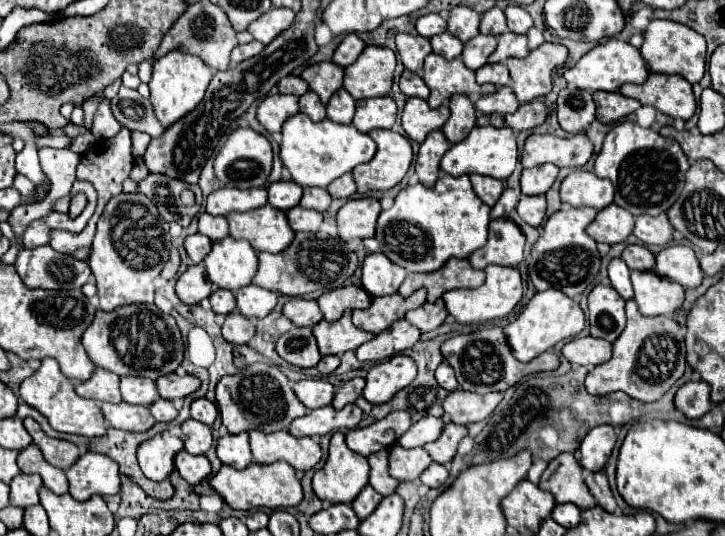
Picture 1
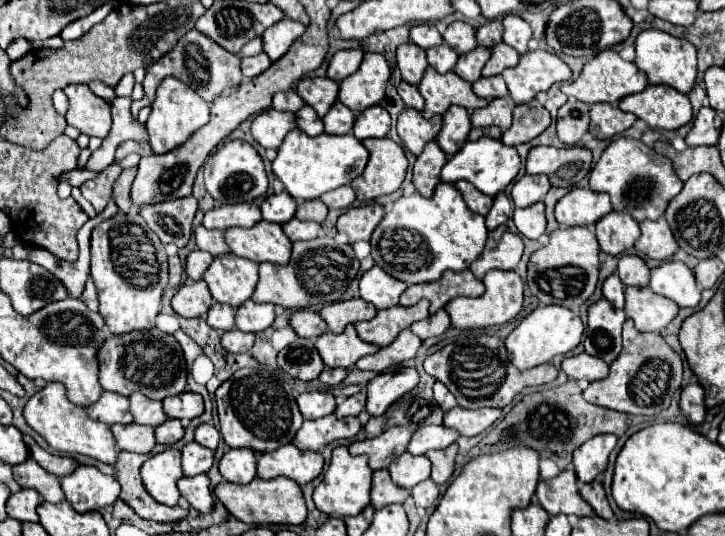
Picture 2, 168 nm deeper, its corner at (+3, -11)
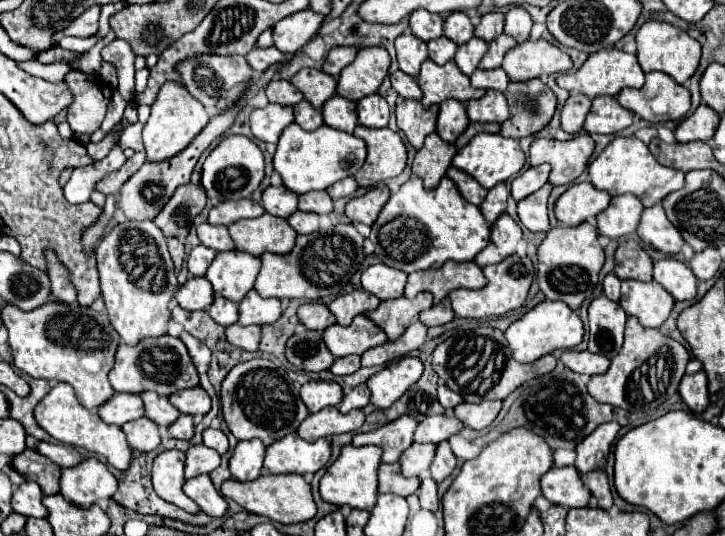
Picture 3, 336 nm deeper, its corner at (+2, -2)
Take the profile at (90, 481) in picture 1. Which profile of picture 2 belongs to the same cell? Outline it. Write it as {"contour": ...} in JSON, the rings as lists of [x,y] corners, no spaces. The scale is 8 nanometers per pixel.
{"contour":[[[80,465],[62,479],[62,491],[78,513],[88,513],[112,505],[120,495],[120,483],[96,467]]]}

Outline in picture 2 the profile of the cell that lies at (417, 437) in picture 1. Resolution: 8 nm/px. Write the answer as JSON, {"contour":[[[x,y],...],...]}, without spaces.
{"contour":[[[424,425],[414,433],[408,445],[408,453],[424,455],[430,449],[444,449],[452,445],[458,437],[460,433],[456,429],[448,429],[444,425]]]}

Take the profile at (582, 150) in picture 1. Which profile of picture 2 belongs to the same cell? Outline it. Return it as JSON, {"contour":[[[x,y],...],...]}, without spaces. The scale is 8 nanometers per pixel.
{"contour":[[[532,147],[526,159],[526,173],[548,175],[552,187],[574,187],[590,167],[592,151],[586,147]]]}

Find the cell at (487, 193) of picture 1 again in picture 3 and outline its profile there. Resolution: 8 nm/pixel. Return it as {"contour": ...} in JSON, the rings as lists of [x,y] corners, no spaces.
{"contour":[[[453,166],[447,170],[447,176],[457,184],[461,196],[463,196],[467,202],[481,206],[481,202],[483,202],[485,196],[487,196],[487,190],[485,190],[475,178],[471,178],[469,174],[465,174],[463,170],[453,168]]]}

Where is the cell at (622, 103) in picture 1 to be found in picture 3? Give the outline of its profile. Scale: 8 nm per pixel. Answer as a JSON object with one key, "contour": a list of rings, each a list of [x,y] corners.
{"contour":[[[597,96],[593,98],[591,112],[585,120],[585,130],[589,134],[615,134],[633,122],[633,112],[625,110],[613,96]]]}

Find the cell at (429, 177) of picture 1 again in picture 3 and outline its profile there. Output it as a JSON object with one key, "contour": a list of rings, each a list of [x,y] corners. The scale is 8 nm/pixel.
{"contour":[[[435,132],[429,134],[423,148],[415,154],[413,174],[423,180],[425,188],[435,188],[451,166],[451,158],[455,156],[455,152],[457,148],[453,144],[443,142]]]}

